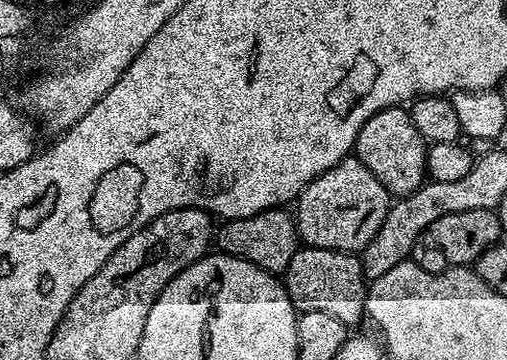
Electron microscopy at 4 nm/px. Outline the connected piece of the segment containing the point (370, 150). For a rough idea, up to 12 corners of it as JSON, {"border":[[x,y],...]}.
{"border":[[403,106],[366,120],[355,158],[389,196],[426,182],[428,147]]}

